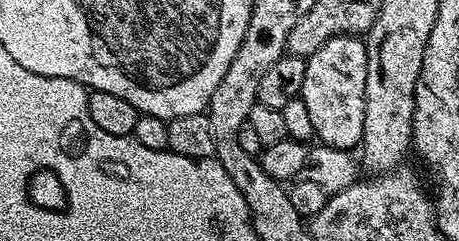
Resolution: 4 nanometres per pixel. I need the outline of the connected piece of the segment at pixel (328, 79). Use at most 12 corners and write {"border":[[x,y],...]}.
{"border":[[339,34],[307,57],[315,138],[354,151],[365,128],[367,44]]}

